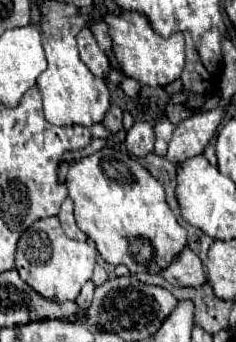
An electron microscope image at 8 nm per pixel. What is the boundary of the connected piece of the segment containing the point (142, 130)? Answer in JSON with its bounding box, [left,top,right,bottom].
[125,121,155,159]

